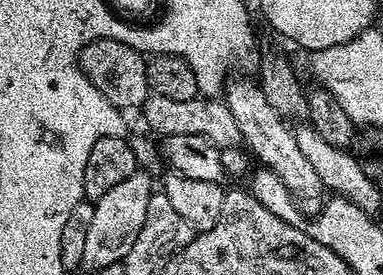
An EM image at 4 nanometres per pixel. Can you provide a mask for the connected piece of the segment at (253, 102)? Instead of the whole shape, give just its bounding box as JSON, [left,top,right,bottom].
[224,78,323,199]

